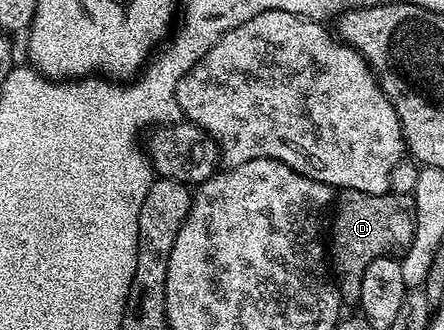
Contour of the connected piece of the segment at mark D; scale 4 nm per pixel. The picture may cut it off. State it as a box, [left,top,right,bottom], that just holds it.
[328,190,414,305]

